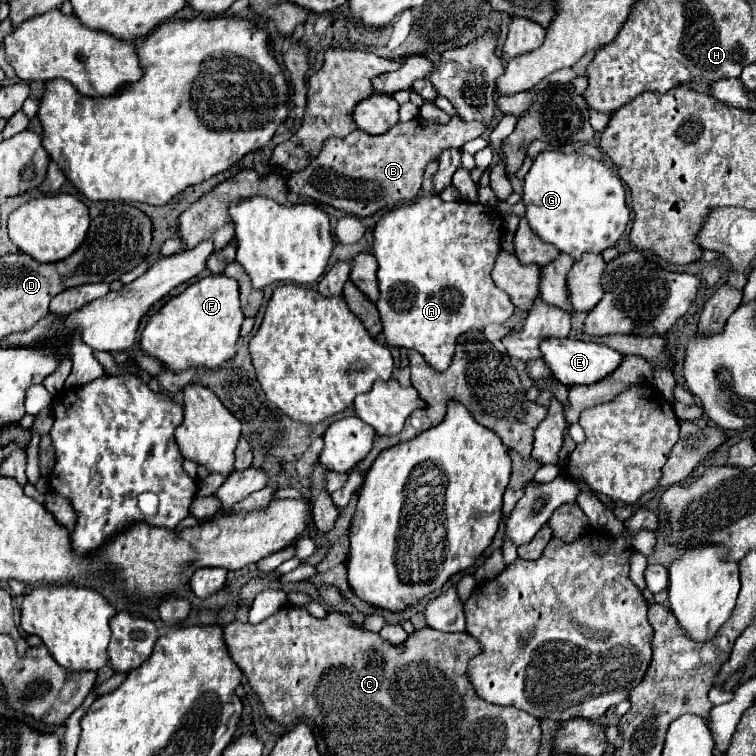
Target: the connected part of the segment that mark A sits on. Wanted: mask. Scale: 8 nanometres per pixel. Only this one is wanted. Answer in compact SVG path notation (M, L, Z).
M432 194L414 202L408 202L404 206L398 206L396 210L384 214L376 228L374 228L374 256L378 260L378 284L380 284L380 300L378 300L378 312L382 316L382 324L384 324L384 334L386 334L386 342L390 346L396 348L414 348L418 350L424 360L438 372L444 372L454 356L454 346L456 346L456 338L468 330L484 330L488 324L504 324L512 314L514 314L514 304L510 302L510 298L506 296L504 290L500 290L490 272L494 268L496 256L500 252L500 234L502 234L502 222L504 218L496 212L496 208L488 208L484 204L478 202L464 202L464 200L454 200L454 202L444 202L440 196Z

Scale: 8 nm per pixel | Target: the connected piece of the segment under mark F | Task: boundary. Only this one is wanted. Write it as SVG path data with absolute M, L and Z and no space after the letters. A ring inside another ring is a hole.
M224 274L206 276L168 300L162 310L148 320L140 344L146 354L154 356L160 364L172 368L174 372L198 366L218 368L236 356L242 320L244 314L238 300L238 282Z

